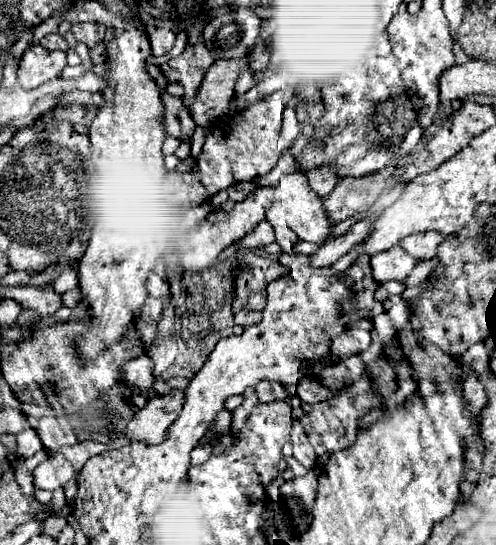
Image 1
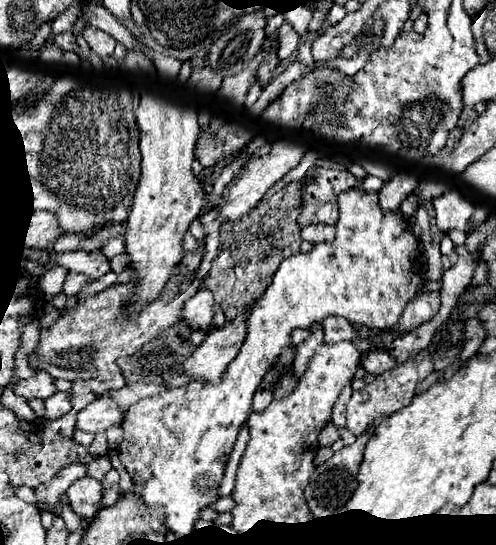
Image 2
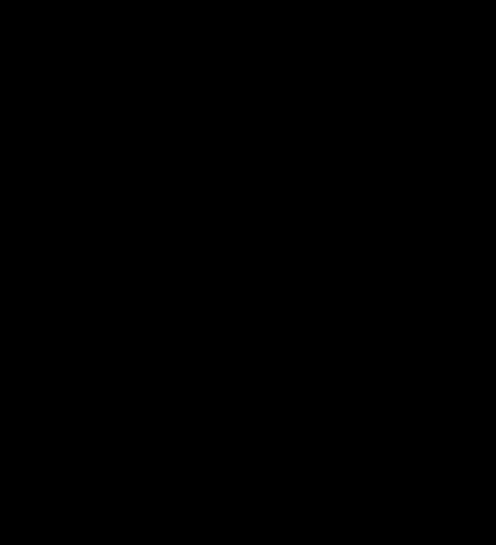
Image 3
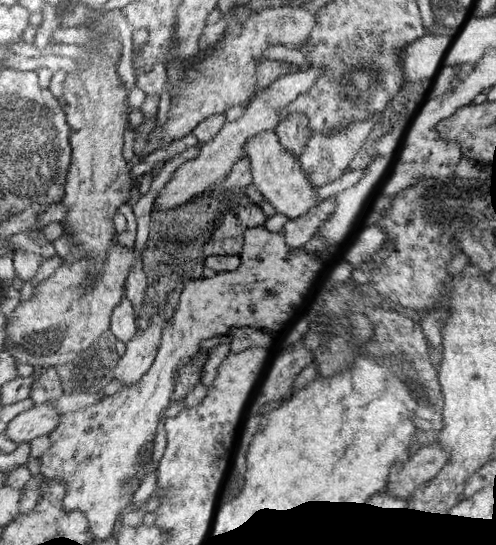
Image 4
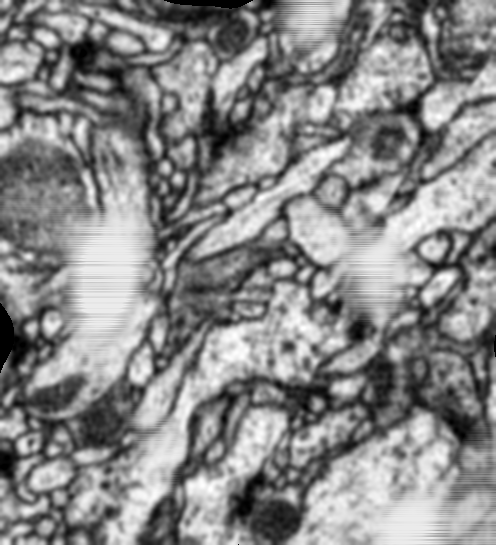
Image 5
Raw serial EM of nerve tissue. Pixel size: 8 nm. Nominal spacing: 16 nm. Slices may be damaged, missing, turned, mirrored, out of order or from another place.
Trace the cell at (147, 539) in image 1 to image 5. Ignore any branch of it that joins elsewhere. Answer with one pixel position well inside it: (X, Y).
(298, 341)

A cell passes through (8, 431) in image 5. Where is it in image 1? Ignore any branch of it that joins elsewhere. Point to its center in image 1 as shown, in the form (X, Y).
(7, 420)

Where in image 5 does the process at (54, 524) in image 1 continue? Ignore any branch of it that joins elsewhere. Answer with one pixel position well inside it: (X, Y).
(46, 528)

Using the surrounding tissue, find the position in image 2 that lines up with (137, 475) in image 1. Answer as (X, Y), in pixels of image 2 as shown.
(192, 419)

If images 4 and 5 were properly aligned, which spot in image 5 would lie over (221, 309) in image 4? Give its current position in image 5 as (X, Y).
(243, 354)

